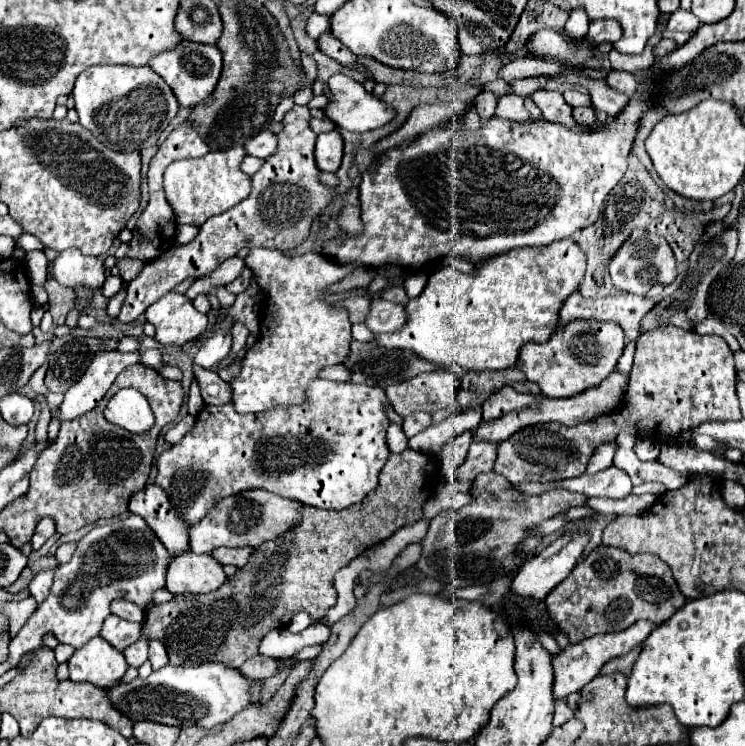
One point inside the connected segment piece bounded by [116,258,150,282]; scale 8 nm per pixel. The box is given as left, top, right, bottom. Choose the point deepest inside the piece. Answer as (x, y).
(129, 269)

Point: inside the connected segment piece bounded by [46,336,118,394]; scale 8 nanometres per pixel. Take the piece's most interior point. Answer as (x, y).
(69, 362)

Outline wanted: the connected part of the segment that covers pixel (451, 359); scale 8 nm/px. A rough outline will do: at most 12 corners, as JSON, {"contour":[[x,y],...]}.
{"contour":[[570,238],[444,268],[374,334],[438,368],[514,368],[584,280]]}

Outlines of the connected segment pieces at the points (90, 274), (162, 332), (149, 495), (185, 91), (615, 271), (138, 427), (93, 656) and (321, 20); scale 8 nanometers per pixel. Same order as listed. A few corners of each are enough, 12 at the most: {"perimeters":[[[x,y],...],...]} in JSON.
{"perimeters":[[[68,248],[52,262],[62,286],[100,290],[106,280],[102,258]],[[168,292],[144,316],[156,340],[182,346],[208,326],[184,294]],[[144,486],[128,510],[168,552],[188,550],[186,524],[160,486]],[[182,40],[148,66],[182,106],[202,102],[222,70],[216,46]],[[634,228],[608,270],[614,286],[646,294],[678,274],[662,236]],[[118,390],[104,416],[134,434],[154,424],[138,390]],[[94,636],[68,660],[72,682],[106,688],[124,676],[120,650]],[[312,14],[306,24],[310,38],[318,40],[330,30],[328,16]]]}

